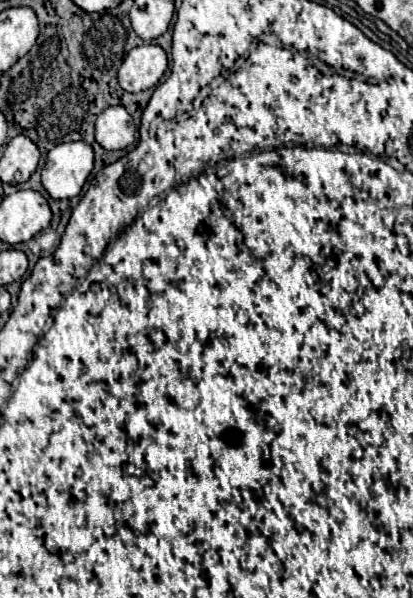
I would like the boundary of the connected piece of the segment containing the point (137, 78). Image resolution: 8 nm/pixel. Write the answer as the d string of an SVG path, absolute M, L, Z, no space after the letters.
M143 45L129 51L121 65L119 83L129 93L151 89L167 69L167 55L159 45Z

